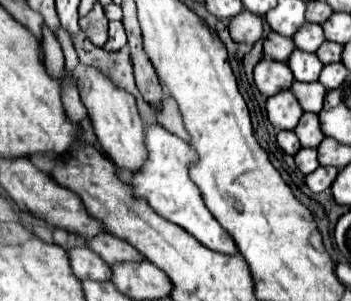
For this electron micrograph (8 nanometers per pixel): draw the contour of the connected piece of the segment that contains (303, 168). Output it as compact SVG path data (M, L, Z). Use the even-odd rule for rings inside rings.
M301 149L297 155L295 155L295 163L297 163L297 169L303 173L303 175L309 175L313 173L319 163L317 163L317 151L315 149Z

